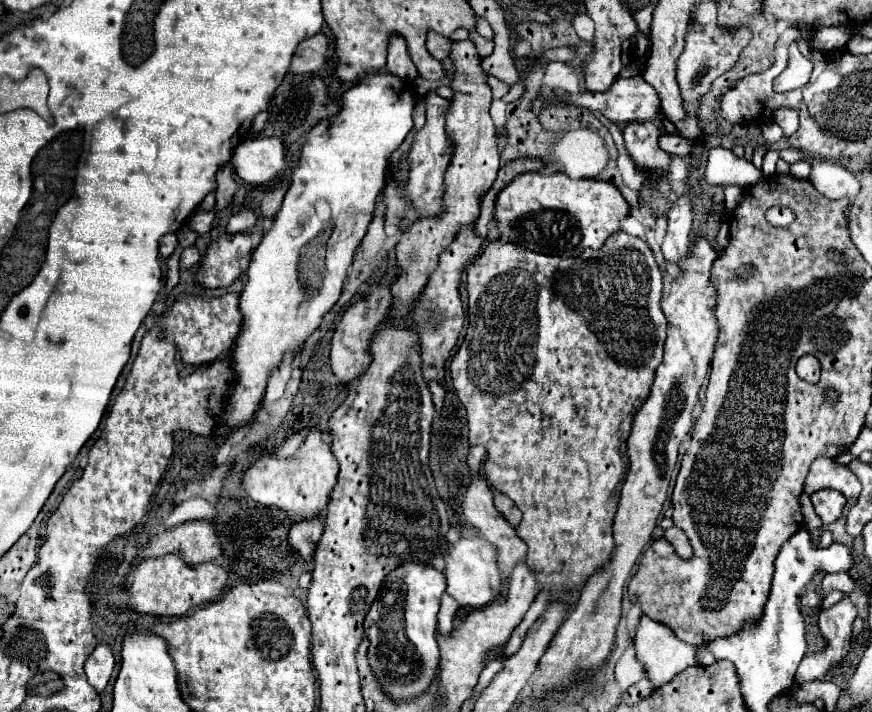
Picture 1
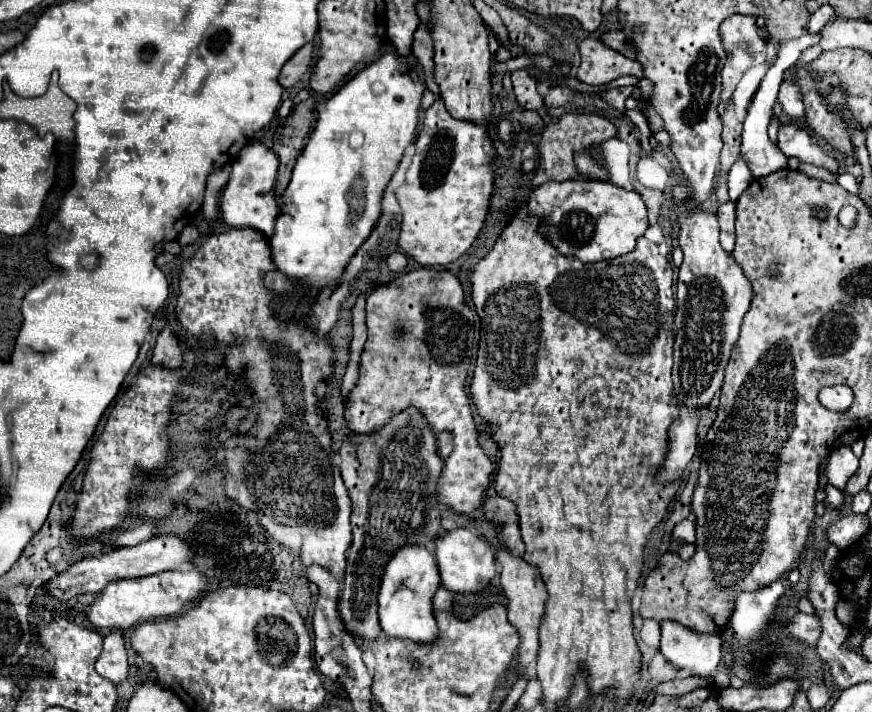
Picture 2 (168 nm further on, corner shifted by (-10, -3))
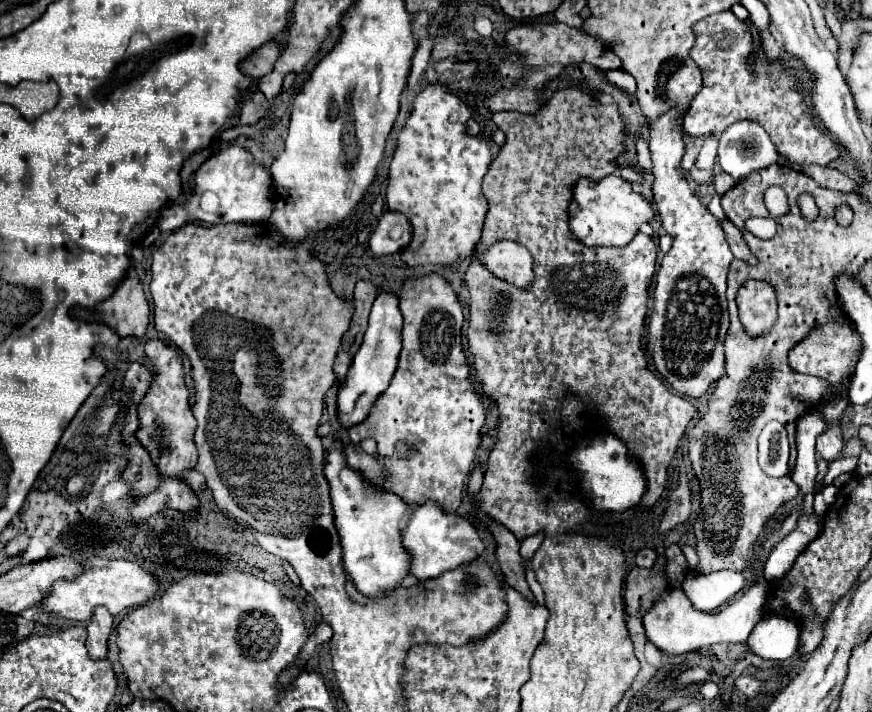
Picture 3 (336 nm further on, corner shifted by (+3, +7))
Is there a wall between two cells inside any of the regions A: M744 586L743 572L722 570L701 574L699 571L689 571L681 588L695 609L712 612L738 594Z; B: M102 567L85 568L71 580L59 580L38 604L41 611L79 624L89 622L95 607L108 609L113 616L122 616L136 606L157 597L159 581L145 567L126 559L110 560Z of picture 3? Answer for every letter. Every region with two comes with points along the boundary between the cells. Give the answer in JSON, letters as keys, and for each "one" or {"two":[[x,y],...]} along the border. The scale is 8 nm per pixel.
{"A":"one","B":"one"}

